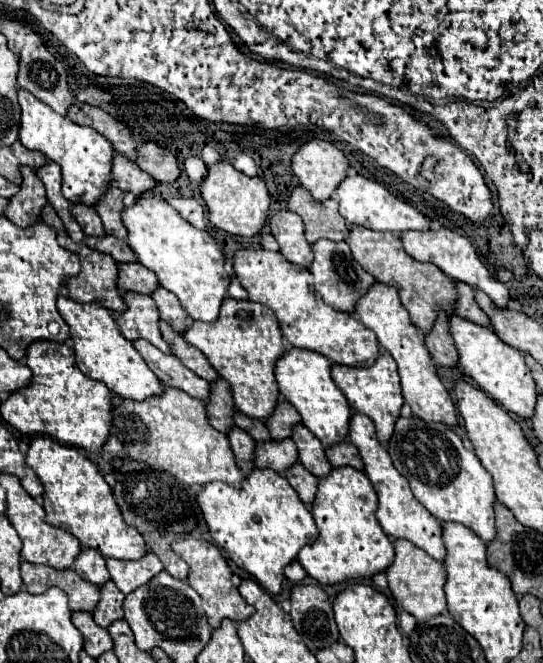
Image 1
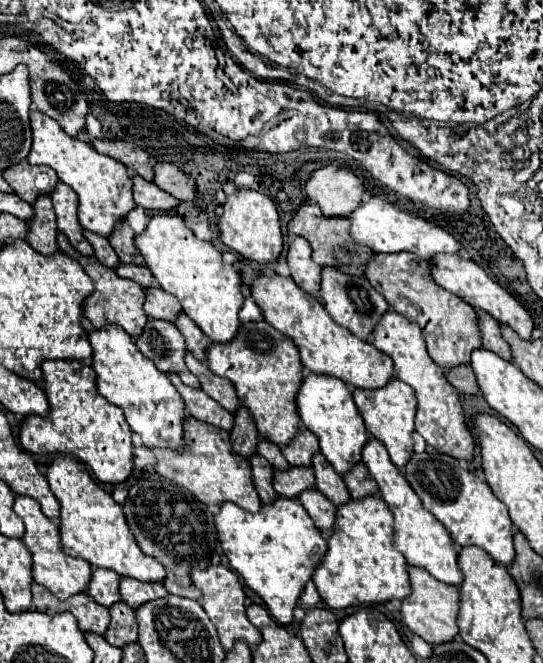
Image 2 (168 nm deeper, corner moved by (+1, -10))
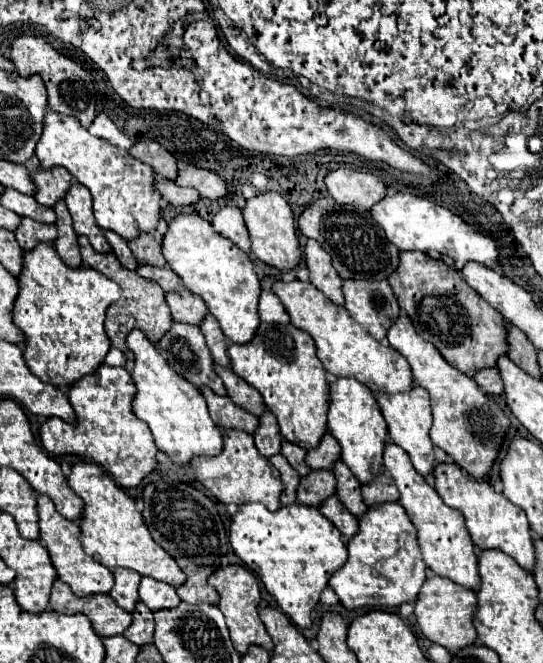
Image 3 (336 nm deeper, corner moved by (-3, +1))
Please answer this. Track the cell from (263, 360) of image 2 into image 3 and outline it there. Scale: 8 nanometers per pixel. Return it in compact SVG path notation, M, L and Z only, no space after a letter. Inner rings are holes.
M262 323L250 343L232 343L228 355L232 359L232 371L260 391L266 407L276 415L280 433L286 441L306 451L320 445L322 435L328 431L326 413L330 383L326 369L316 355L314 339L308 333L294 325Z

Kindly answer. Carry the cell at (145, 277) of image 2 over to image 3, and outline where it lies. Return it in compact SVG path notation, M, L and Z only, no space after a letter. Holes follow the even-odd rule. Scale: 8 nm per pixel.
M144 265L144 267L138 267L136 273L138 273L140 277L144 277L144 279L150 279L150 281L158 283L166 293L168 293L168 291L180 291L180 289L184 289L180 277L178 277L168 265L166 265L164 269L156 269L156 267L152 267L152 265Z

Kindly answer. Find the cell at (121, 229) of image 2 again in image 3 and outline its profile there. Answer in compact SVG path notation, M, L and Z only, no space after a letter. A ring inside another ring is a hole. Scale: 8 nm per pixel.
M140 235L136 241L128 243L134 257L138 259L138 265L154 265L154 267L164 267L166 259L162 253L162 247L156 243L152 235Z

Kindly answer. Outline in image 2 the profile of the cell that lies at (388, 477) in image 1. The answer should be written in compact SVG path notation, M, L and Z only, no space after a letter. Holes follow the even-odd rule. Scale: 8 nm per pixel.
M370 438L362 448L362 462L366 464L370 476L376 480L376 484L380 488L380 496L388 504L388 508L394 516L394 544L402 552L406 562L410 566L426 568L440 582L458 586L462 582L462 574L456 564L458 552L454 548L454 540L448 536L448 532L444 532L444 526L428 510L422 508L416 492L412 492L412 488L404 480L402 472L390 462L384 444L376 438Z

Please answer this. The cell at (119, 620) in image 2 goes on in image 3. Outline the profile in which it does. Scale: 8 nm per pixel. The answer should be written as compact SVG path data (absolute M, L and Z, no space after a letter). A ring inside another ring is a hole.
M140 601L140 605L136 605L136 613L132 613L134 621L130 625L130 629L124 631L124 637L130 639L136 645L148 645L154 641L154 613Z

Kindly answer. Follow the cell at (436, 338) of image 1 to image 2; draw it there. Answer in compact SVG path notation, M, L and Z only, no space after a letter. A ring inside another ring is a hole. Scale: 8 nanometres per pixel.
M460 364L460 366L454 366L450 370L446 370L446 380L458 390L458 392L464 392L464 394L478 394L478 384L476 384L476 378L474 378L474 372L468 364Z

